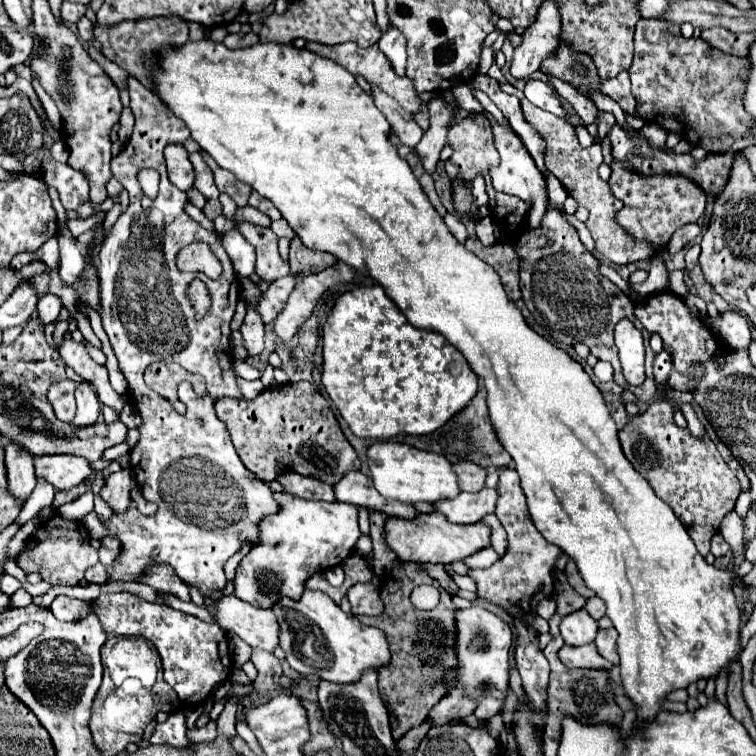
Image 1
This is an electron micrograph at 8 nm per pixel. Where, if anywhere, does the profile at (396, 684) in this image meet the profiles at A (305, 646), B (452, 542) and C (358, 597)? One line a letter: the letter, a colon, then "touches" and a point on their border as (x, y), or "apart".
A: touches (381, 631)
B: touches (412, 562)
C: touches (377, 614)

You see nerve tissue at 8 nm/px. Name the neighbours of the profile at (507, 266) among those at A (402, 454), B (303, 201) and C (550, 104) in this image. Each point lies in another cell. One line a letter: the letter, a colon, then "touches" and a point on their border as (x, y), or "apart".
A: apart
B: touches (496, 274)
C: apart

